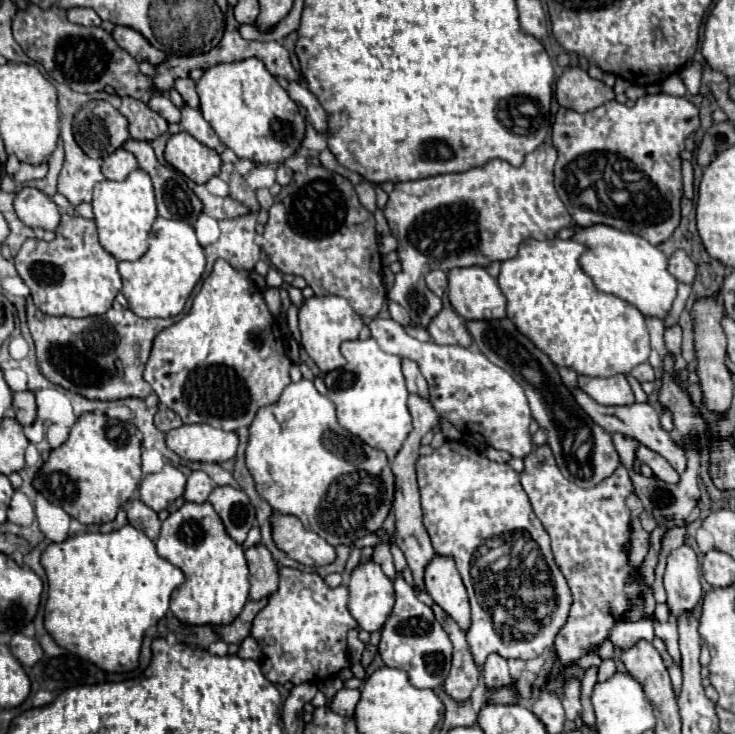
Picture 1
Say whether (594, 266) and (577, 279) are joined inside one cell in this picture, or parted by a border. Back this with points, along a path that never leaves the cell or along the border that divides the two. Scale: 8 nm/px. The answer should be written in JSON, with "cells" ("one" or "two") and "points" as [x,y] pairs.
{"cells":"two","points":[[572,239],[587,245],[587,253],[581,256],[580,263],[583,270],[595,283],[595,286],[601,292],[613,294],[613,296],[619,298]]}

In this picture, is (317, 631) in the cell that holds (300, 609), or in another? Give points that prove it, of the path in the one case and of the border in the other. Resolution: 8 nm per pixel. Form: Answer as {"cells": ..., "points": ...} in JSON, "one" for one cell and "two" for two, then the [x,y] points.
{"cells":"one","points":[[313,609]]}

